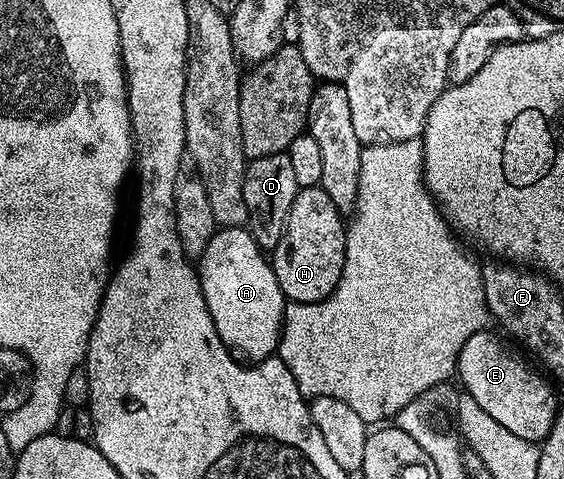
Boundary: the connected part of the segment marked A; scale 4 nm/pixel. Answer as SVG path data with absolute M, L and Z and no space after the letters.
M244 227L217 228L214 239L206 243L206 251L198 258L198 272L210 319L214 319L214 327L224 346L232 350L237 358L248 363L265 361L267 357L273 356L280 343L280 326L284 323L286 298L282 287L278 287L271 260L251 232Z

